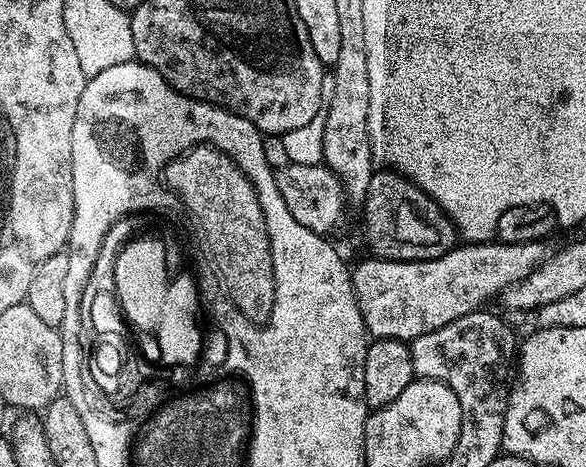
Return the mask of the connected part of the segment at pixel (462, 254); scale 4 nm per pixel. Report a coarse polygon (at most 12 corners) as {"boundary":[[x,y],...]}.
{"boundary":[[546,243],[369,257],[354,292],[374,339],[413,341],[485,308]]}

